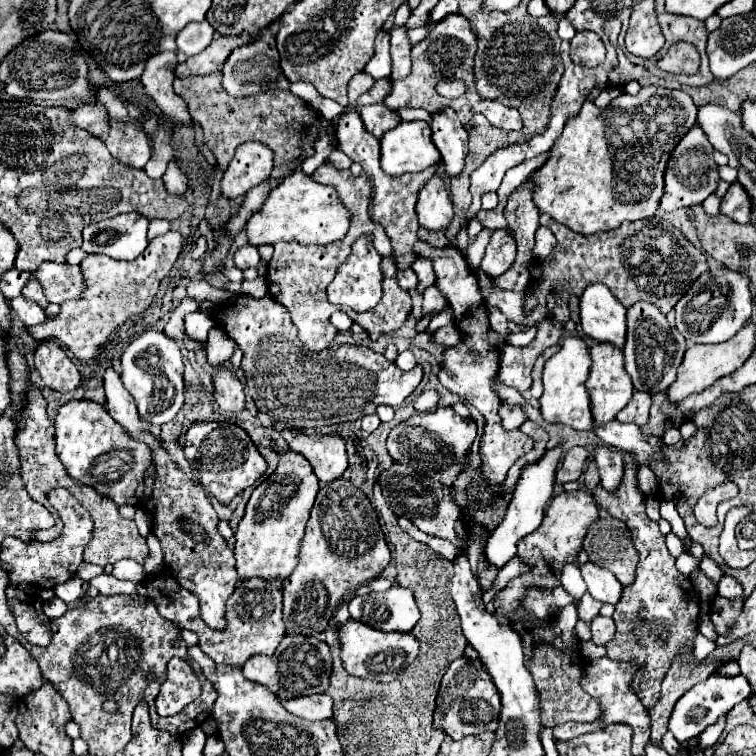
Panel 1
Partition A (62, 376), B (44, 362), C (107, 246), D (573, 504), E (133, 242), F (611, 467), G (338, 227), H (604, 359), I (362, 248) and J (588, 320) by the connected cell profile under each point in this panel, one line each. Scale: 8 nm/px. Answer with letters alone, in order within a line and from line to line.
A B
C E
D
F
G
H
I
J

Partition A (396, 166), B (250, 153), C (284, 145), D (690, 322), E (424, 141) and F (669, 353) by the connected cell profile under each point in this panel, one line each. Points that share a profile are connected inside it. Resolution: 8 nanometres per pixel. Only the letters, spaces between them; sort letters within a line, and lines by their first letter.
A E
B
C
D
F

